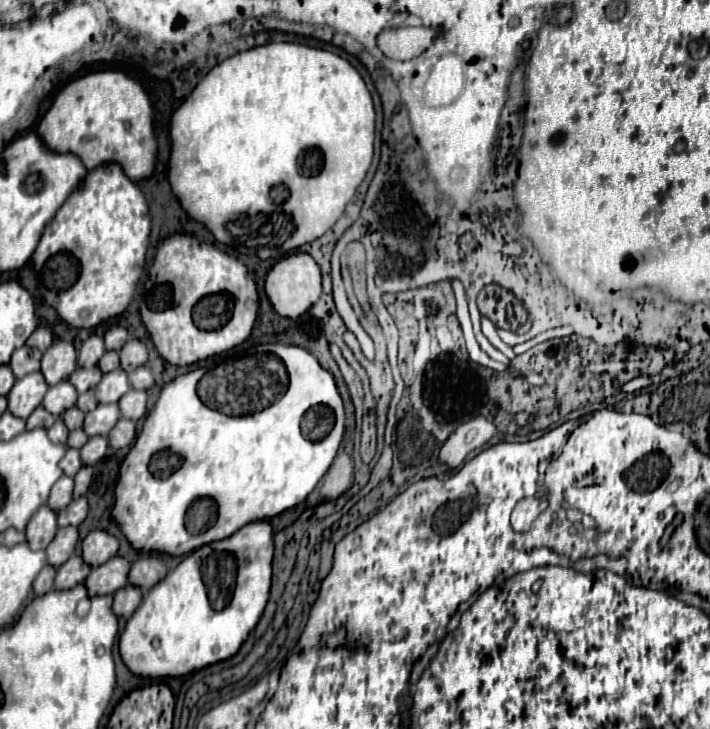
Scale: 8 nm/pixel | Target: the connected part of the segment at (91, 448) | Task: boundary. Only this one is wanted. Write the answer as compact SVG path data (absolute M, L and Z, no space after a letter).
M94 436L94 438L90 438L90 440L80 448L82 464L96 464L100 458L104 458L106 450L108 450L108 440L106 440L106 436Z

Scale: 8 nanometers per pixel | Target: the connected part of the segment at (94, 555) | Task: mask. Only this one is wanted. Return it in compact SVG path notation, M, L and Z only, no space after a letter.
M92 530L82 540L82 558L88 562L88 566L96 568L108 562L108 558L114 558L118 552L118 540L102 530Z

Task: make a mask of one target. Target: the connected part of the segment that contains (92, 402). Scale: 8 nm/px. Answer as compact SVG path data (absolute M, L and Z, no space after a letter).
M88 390L88 392L80 394L76 406L78 406L82 412L90 412L90 410L94 410L94 408L98 406L98 402L96 402L96 398L94 398L94 390Z

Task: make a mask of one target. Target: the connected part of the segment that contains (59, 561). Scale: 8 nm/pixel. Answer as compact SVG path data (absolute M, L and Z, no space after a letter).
M68 526L68 528L58 528L54 540L50 542L50 546L46 548L46 554L48 554L48 564L58 568L62 566L70 554L74 552L74 546L78 542L78 530L74 526Z

